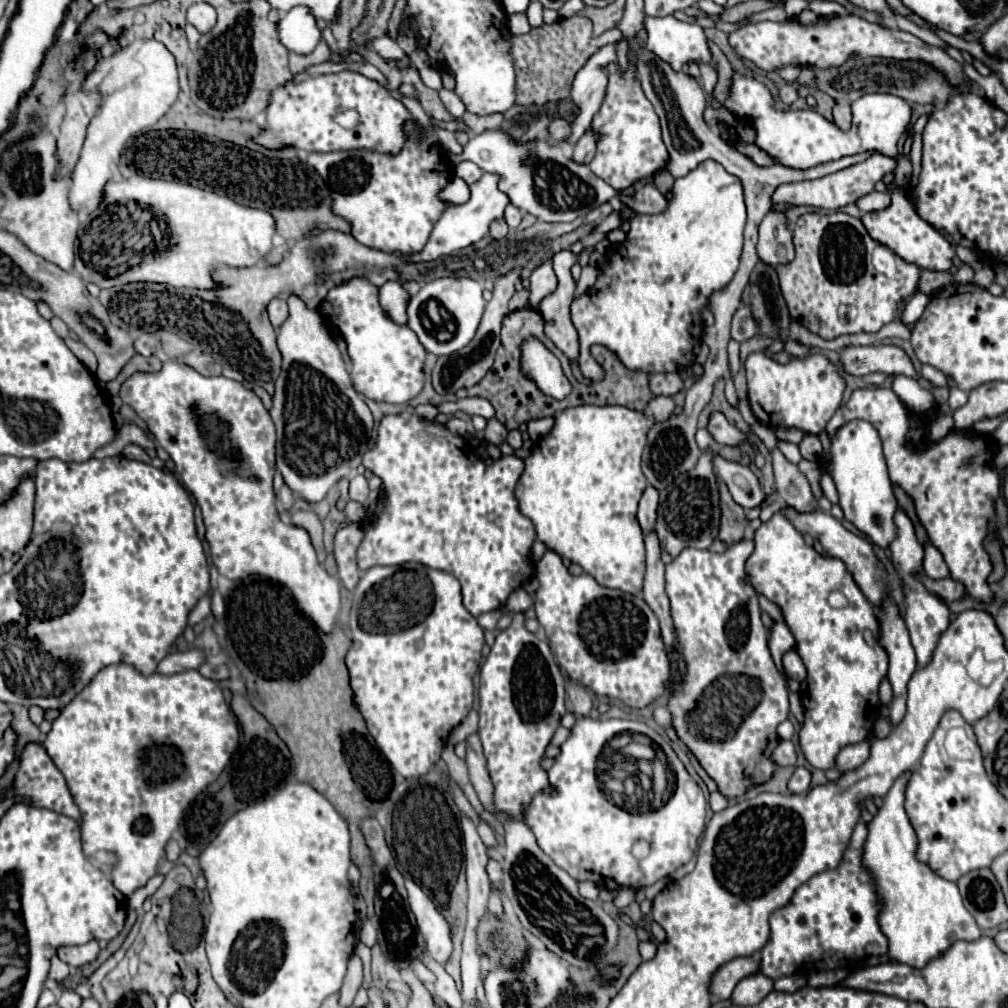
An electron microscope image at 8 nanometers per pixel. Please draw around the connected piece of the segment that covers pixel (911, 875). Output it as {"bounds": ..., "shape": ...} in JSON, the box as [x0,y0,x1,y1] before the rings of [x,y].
{"bounds":[862,772,982,968],"shape":[[[906,772],[894,782],[884,798],[884,806],[878,810],[878,816],[874,816],[868,824],[868,840],[864,844],[862,862],[874,874],[880,900],[884,904],[878,922],[888,938],[890,960],[912,968],[924,968],[956,940],[978,940],[982,930],[964,908],[956,882],[940,878],[914,856],[916,834],[904,812],[904,786],[908,776],[910,774]]]}

